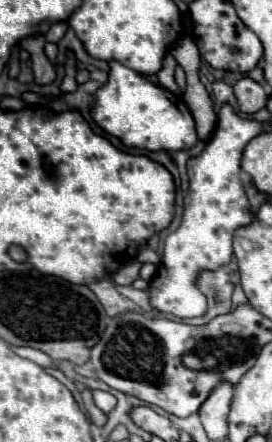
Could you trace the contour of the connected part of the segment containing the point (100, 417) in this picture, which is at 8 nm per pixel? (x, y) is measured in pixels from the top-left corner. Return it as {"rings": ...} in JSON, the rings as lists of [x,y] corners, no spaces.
{"rings":[[[82,390],[82,400],[84,400],[84,406],[86,406],[88,414],[90,414],[90,420],[92,420],[96,426],[104,426],[106,420],[108,420],[108,416],[94,404],[90,390]]]}

